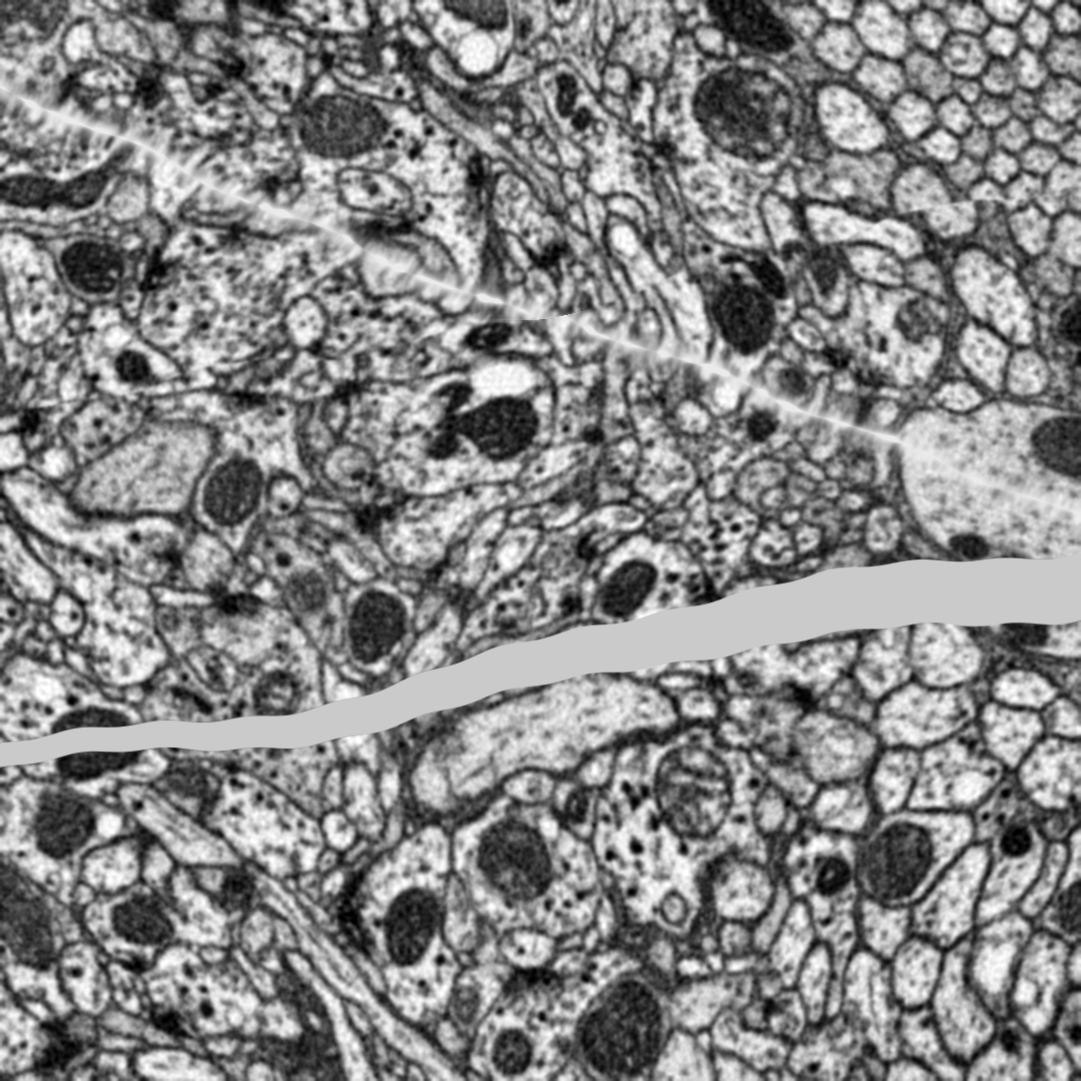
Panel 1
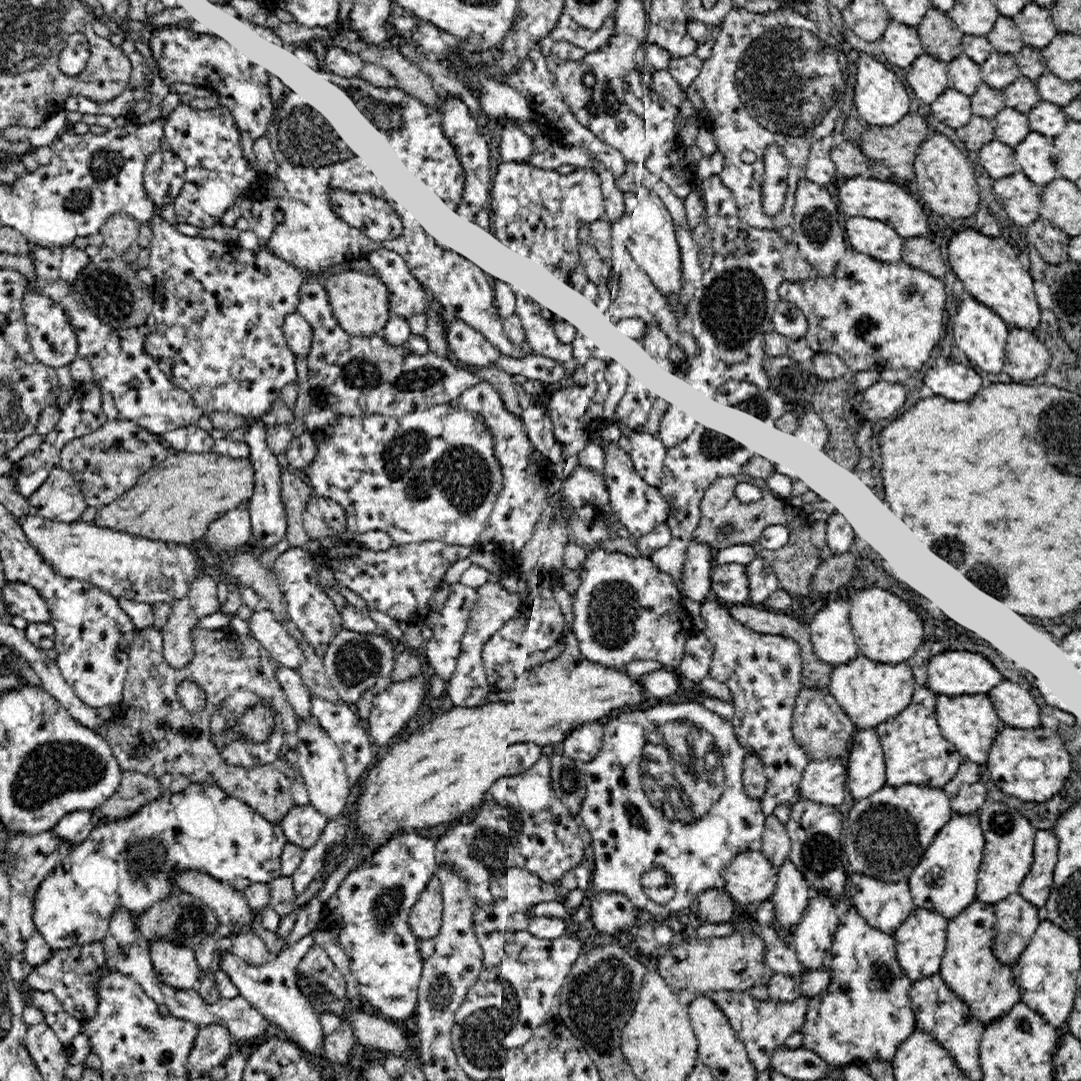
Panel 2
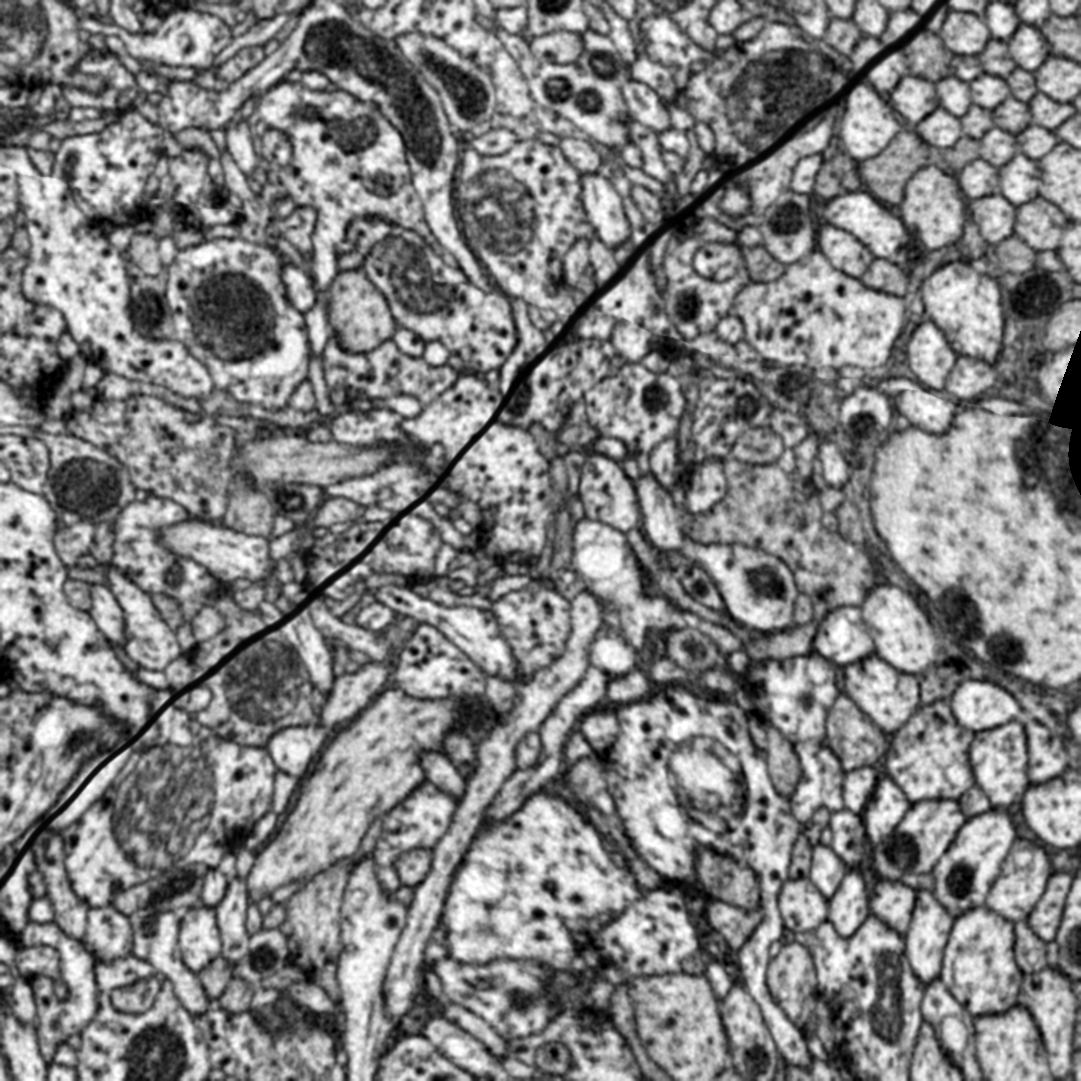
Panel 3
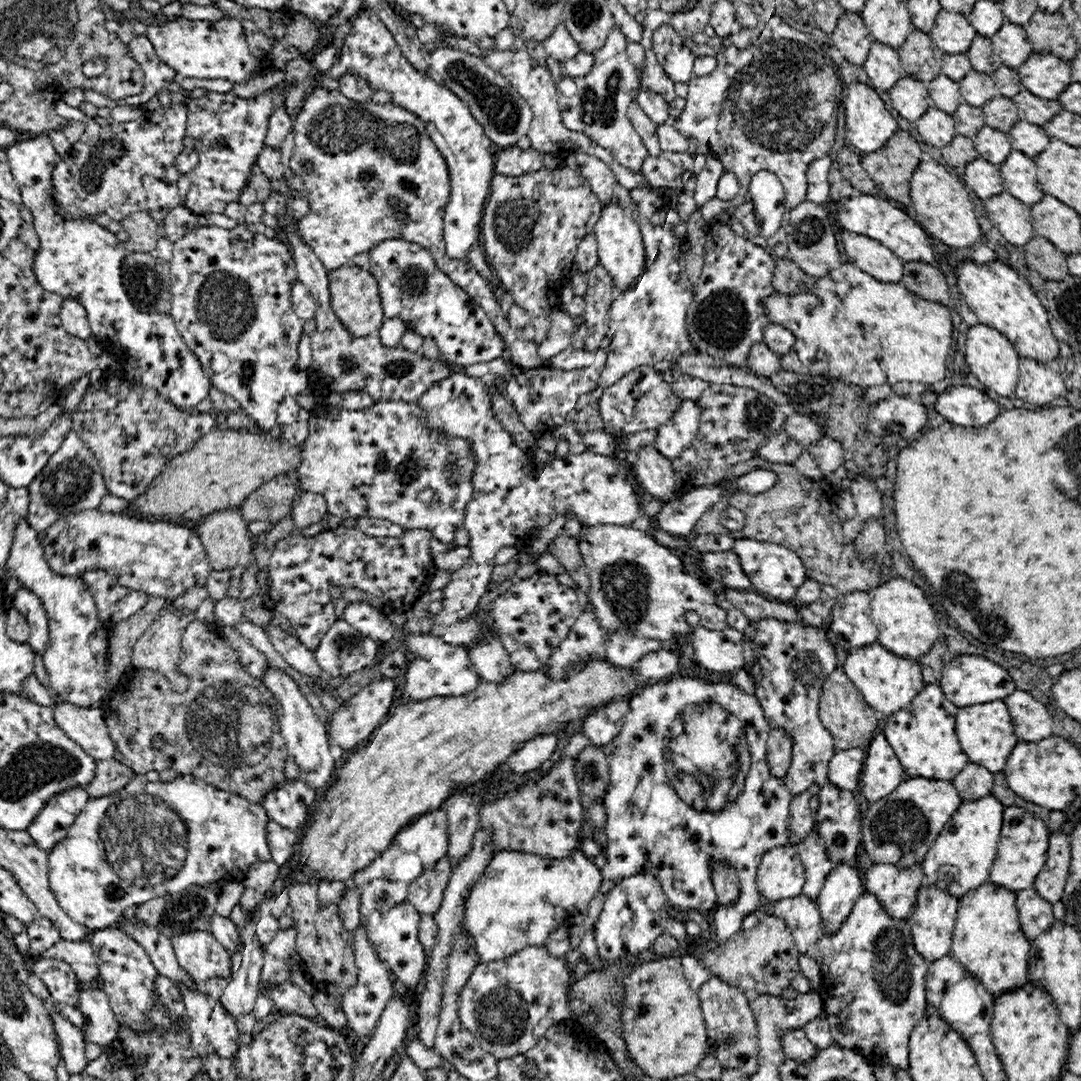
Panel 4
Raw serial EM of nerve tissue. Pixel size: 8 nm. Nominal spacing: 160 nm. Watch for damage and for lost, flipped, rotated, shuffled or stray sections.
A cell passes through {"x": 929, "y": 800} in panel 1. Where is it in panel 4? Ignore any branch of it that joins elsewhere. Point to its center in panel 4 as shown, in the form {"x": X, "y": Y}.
{"x": 923, "y": 736}

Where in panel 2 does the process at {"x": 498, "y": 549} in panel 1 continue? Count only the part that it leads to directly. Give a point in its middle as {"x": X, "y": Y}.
{"x": 469, "y": 686}

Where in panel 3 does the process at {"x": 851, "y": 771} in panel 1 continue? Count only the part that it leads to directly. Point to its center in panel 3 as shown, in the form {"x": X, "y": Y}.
{"x": 856, "y": 739}

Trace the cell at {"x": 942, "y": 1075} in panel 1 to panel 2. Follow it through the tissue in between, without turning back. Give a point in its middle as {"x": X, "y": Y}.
{"x": 937, "y": 1009}

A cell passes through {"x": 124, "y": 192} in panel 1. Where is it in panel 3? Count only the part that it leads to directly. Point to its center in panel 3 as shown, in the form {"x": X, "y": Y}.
{"x": 145, "y": 252}

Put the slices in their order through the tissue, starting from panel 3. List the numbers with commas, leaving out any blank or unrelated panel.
3, 4, 2, 1

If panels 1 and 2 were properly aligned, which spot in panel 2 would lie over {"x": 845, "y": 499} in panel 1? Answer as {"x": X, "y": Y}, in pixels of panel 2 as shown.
{"x": 801, "y": 524}

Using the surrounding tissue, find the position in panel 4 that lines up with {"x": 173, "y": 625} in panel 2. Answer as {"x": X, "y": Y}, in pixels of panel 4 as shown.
{"x": 158, "y": 619}

